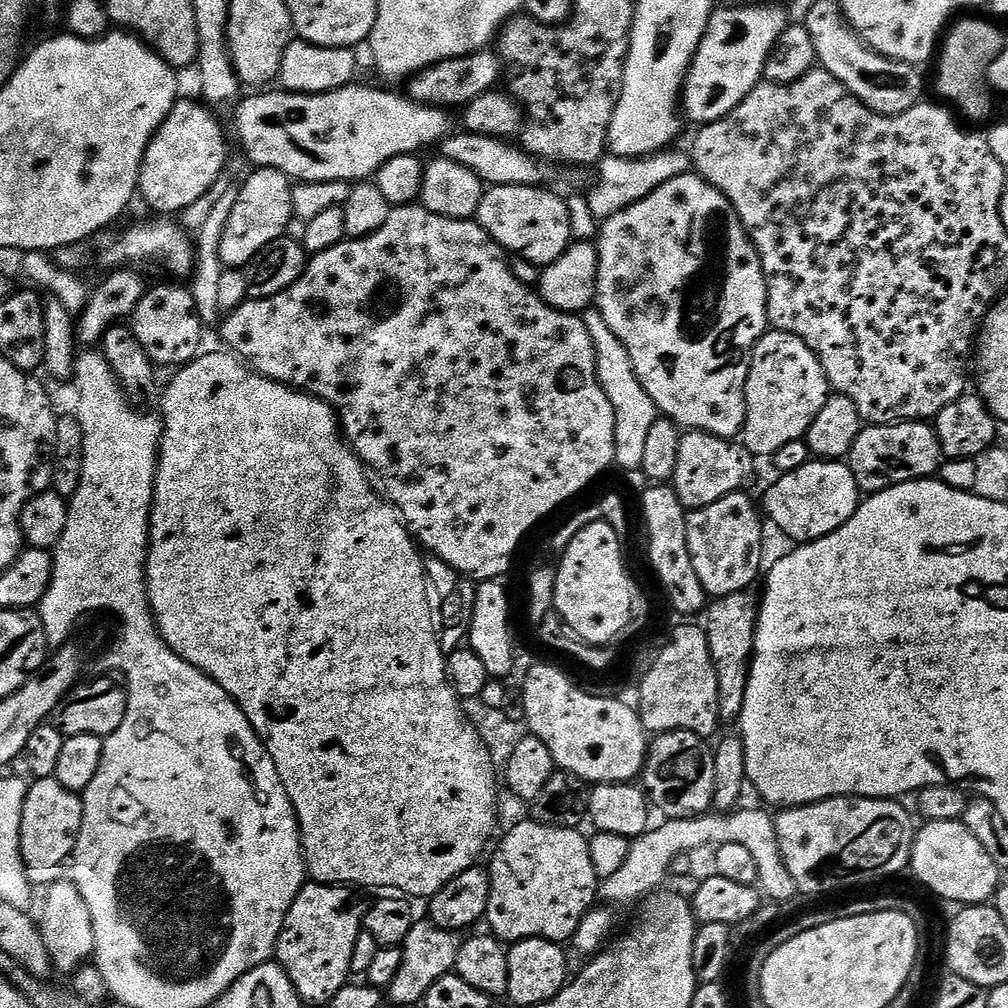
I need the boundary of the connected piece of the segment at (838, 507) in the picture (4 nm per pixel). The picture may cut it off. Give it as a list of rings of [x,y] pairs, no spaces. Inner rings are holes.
[[[814,458],[798,470],[781,473],[761,499],[763,515],[793,543],[816,541],[840,529],[860,508],[862,493],[860,484],[849,465],[842,460],[832,461]]]

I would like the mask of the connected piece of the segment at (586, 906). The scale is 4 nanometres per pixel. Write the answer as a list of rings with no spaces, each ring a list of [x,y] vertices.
[[[529,818],[521,825],[515,826],[509,832],[503,833],[495,845],[496,853],[492,856],[492,868],[490,867],[490,902],[486,913],[486,924],[489,924],[491,935],[501,942],[515,942],[517,940],[555,940],[557,942],[571,941],[575,937],[578,926],[586,913],[592,911],[598,900],[598,877],[594,870],[594,862],[590,858],[589,837],[583,836],[580,828],[559,828],[549,824],[539,824],[537,820]]]

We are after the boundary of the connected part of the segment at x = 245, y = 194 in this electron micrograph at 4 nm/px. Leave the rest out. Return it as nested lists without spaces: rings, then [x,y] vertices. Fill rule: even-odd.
[[[256,168],[253,176],[245,184],[239,185],[240,193],[234,202],[234,214],[230,214],[230,222],[226,222],[226,230],[222,234],[220,243],[220,260],[225,269],[240,268],[251,265],[252,261],[271,246],[275,240],[281,239],[289,231],[292,223],[292,185],[284,172],[276,168]]]

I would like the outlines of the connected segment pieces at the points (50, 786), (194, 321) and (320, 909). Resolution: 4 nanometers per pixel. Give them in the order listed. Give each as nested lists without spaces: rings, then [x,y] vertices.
[[[55,777],[35,779],[28,787],[22,810],[20,852],[25,865],[31,870],[50,870],[71,857],[81,832],[83,799],[66,790]]]
[[[160,284],[157,288],[149,287],[136,309],[132,311],[130,327],[138,338],[138,342],[142,342],[153,365],[183,366],[201,355],[200,343],[204,340],[206,325],[200,319],[194,298],[187,287],[179,288],[176,284]]]
[[[305,883],[286,914],[274,960],[290,978],[305,1005],[331,1005],[353,975],[350,957],[354,955],[354,942],[358,942],[362,930],[362,916],[352,909],[352,896],[348,892],[351,891],[344,886]]]

